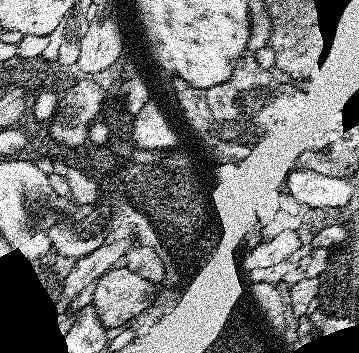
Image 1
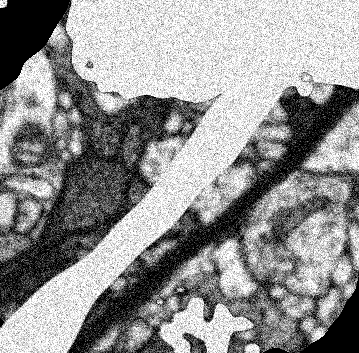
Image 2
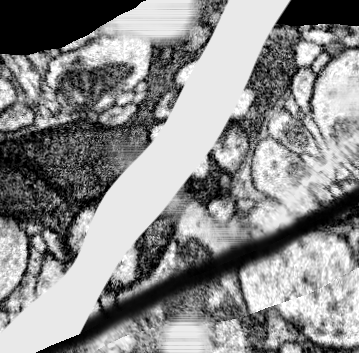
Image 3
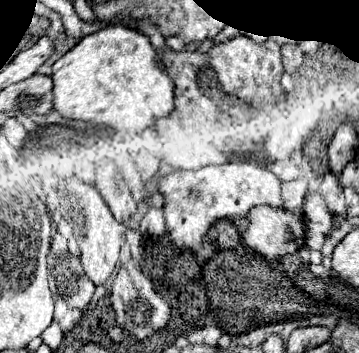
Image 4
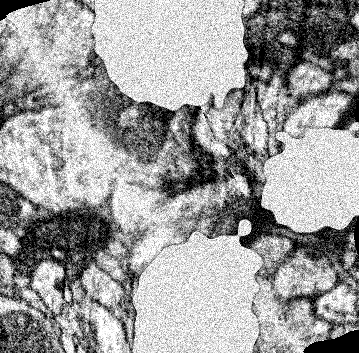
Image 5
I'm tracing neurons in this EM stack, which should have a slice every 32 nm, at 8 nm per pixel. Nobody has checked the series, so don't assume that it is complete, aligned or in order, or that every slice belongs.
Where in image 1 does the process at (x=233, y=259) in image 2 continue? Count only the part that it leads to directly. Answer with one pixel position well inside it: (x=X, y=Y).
(x=313, y=189)

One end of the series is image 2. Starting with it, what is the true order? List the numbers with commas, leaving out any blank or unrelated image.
2, 4, 1, 3, 5

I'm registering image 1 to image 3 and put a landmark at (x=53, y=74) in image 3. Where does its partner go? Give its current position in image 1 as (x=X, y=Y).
(x=79, y=244)

